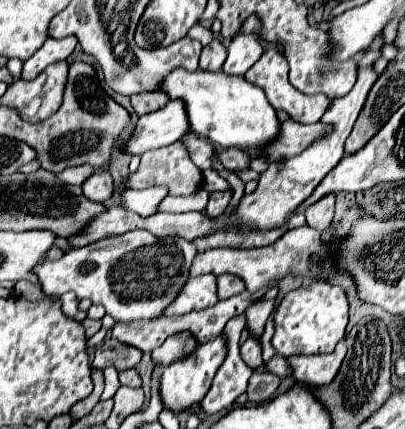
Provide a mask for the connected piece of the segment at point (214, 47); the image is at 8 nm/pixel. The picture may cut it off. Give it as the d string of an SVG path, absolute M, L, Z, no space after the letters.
M214 38L210 44L202 48L202 56L200 56L202 70L220 70L224 62L226 62L226 48L220 38Z

